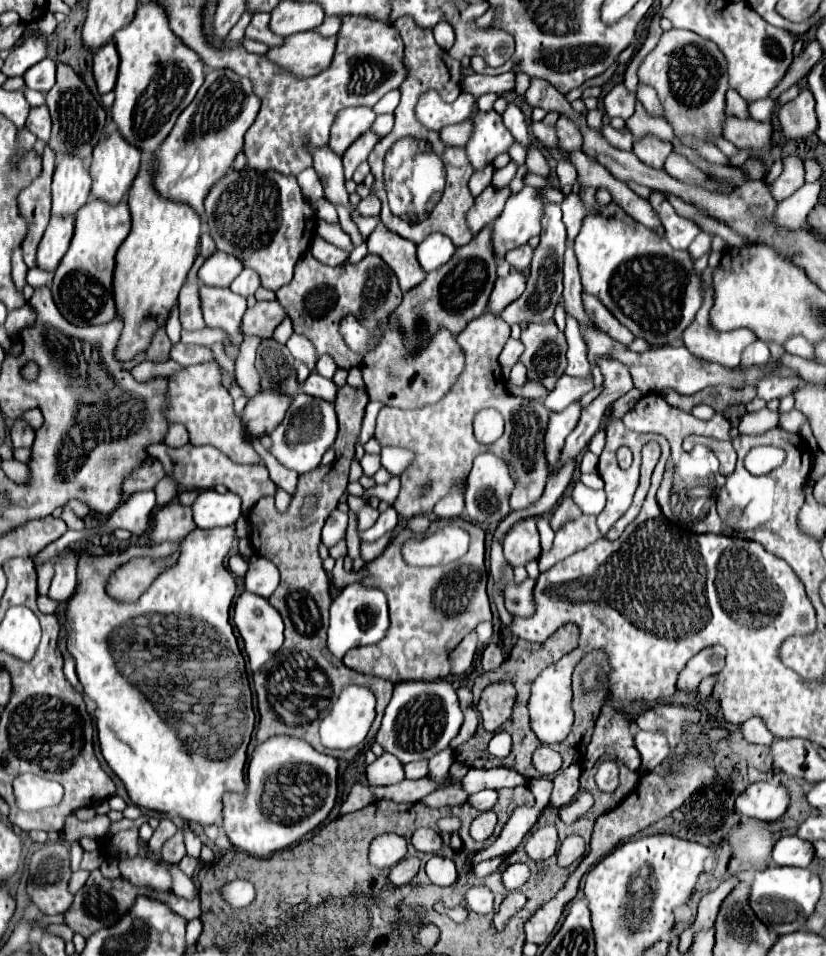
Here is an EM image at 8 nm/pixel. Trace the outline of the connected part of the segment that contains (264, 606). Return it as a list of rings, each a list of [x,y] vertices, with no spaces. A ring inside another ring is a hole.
[[[243,592],[237,602],[235,602],[235,614],[233,614],[233,622],[243,638],[249,662],[251,662],[251,670],[261,668],[283,644],[283,620],[281,614],[269,604],[267,598],[251,594],[251,592]]]

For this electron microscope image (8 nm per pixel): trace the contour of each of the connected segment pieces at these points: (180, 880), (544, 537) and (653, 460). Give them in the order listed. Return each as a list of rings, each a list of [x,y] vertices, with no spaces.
[[[163,859],[159,862],[167,866],[173,877],[173,892],[187,900],[194,900],[199,896],[199,889],[197,892],[196,886],[193,884],[191,878],[187,877],[175,864],[168,863]]]
[[[541,516],[539,520],[537,520],[537,526],[539,526],[539,537],[540,537],[540,545],[541,545],[541,554],[547,554],[549,550],[551,550],[551,542],[553,542],[553,530],[551,530],[551,526],[549,526],[549,520],[545,518],[545,516]]]
[[[653,441],[647,442],[647,444],[643,446],[641,453],[642,463],[640,467],[640,478],[633,497],[633,504],[631,504],[631,508],[613,524],[613,528],[611,528],[609,534],[607,534],[609,540],[617,540],[617,538],[621,536],[621,532],[627,528],[627,524],[633,522],[633,518],[639,514],[639,510],[641,510],[641,506],[643,506],[643,500],[645,500],[645,496],[647,496],[647,492],[649,492],[651,474],[653,474],[655,464],[659,462],[661,450],[659,444]]]

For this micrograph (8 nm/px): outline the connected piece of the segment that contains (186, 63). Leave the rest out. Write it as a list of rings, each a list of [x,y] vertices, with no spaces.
[[[153,2],[139,4],[135,20],[127,28],[123,28],[115,34],[115,46],[119,50],[121,66],[119,66],[119,78],[117,78],[117,84],[113,90],[115,102],[111,108],[111,116],[113,116],[113,122],[117,124],[117,130],[121,132],[121,136],[125,140],[129,140],[133,146],[137,146],[141,150],[141,154],[149,156],[161,146],[161,142],[171,132],[177,116],[189,106],[189,102],[195,98],[197,90],[201,88],[201,84],[205,80],[203,62],[191,48],[187,48],[171,32],[165,10]]]

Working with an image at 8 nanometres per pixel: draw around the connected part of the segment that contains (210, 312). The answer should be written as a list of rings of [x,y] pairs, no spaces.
[[[201,288],[201,304],[203,304],[203,318],[207,326],[225,328],[235,344],[241,344],[241,334],[237,332],[239,322],[247,310],[247,300],[233,294],[229,288]]]

